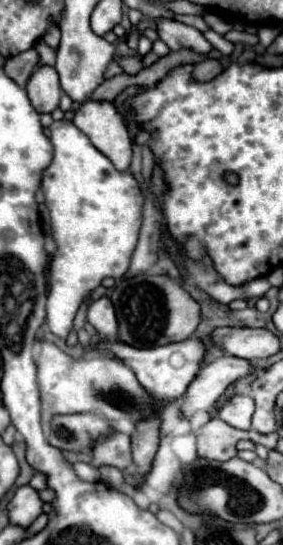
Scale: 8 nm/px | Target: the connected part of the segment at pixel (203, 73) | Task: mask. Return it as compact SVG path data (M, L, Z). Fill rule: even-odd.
M207 58L207 60L203 60L203 62L199 62L199 64L195 66L193 76L195 76L197 80L205 82L205 80L213 80L219 72L223 72L223 64L221 64L219 60Z

